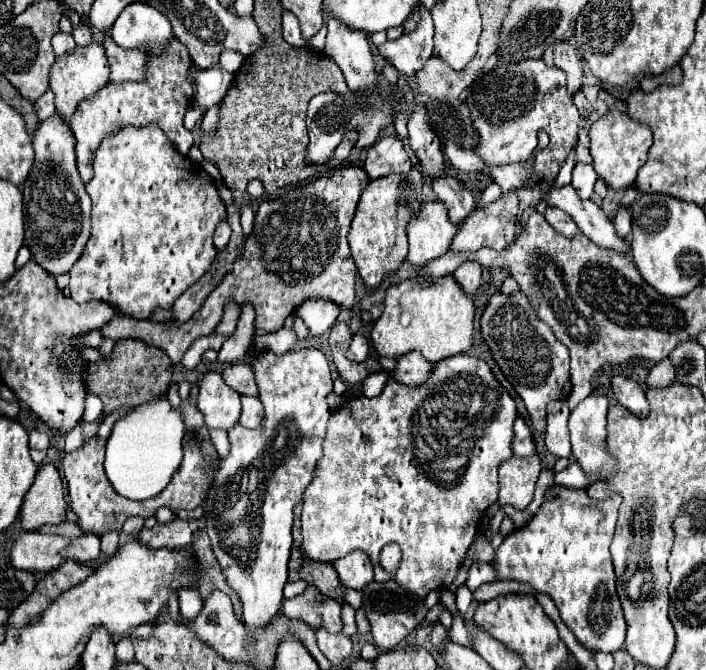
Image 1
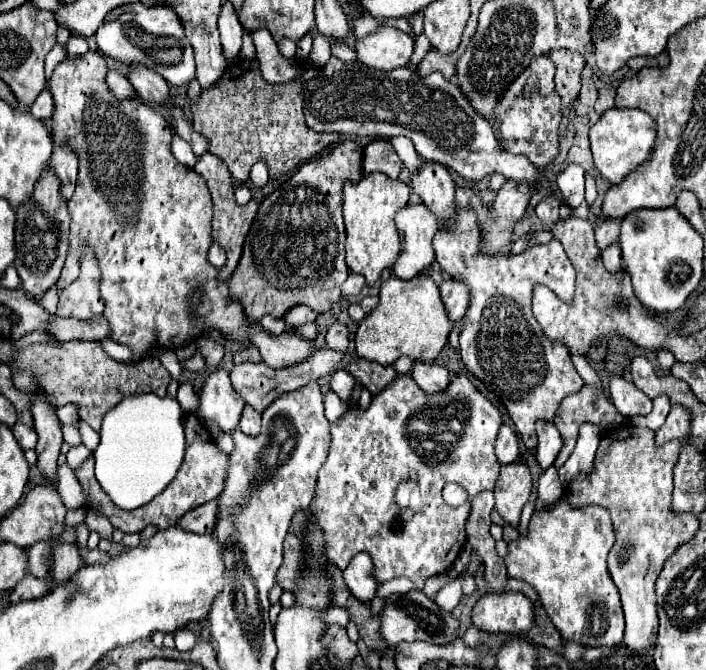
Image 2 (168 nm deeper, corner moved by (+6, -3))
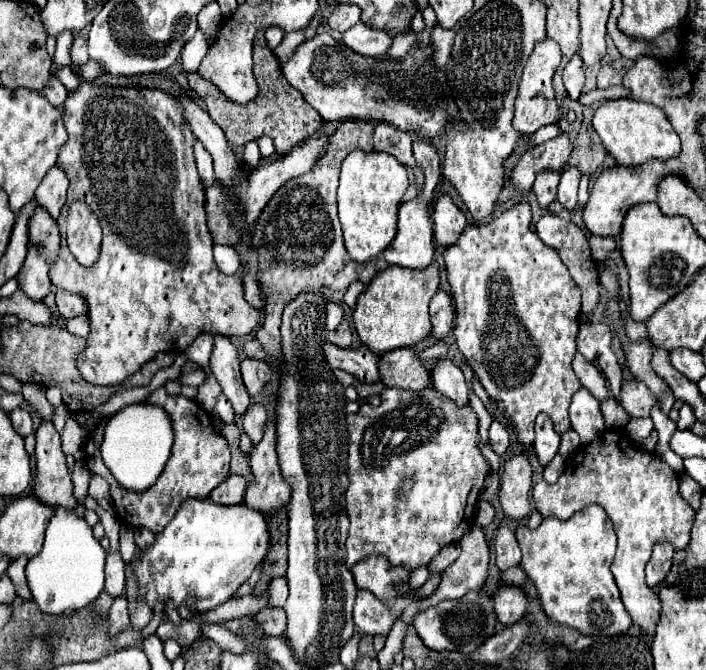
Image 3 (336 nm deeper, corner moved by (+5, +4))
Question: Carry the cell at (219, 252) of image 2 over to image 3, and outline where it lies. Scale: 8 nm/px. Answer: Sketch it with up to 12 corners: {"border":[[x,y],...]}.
{"border":[[215,246],[215,262],[223,274],[239,270],[231,246]]}

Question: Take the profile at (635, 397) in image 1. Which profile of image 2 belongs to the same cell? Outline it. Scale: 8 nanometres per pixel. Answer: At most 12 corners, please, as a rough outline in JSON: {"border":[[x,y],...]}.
{"border":[[614,377],[608,391],[626,417],[648,415],[652,399]]}

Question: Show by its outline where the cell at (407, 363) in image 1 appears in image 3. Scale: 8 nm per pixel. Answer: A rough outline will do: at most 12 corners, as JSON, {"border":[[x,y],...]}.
{"border":[[439,360],[431,370],[435,390],[469,404],[471,386],[457,364]]}

